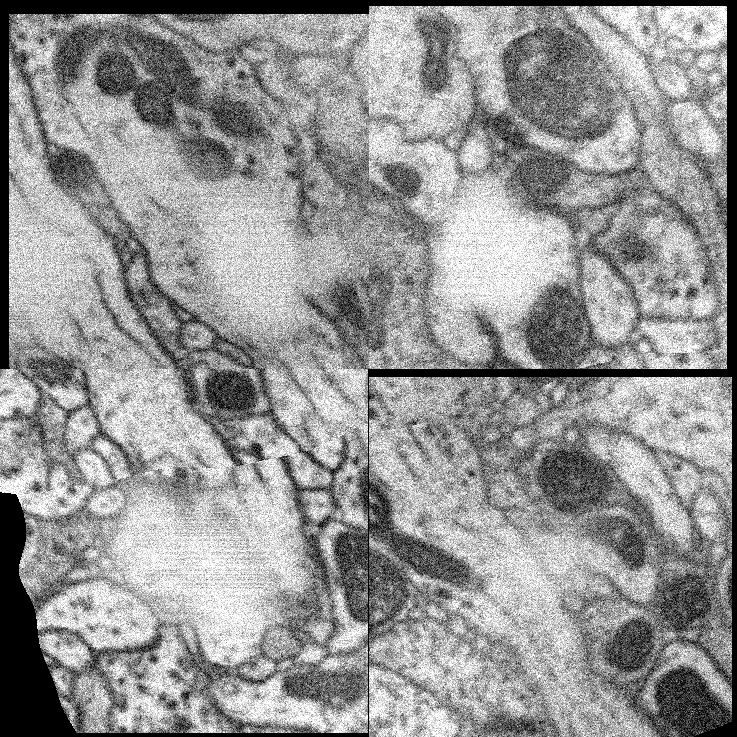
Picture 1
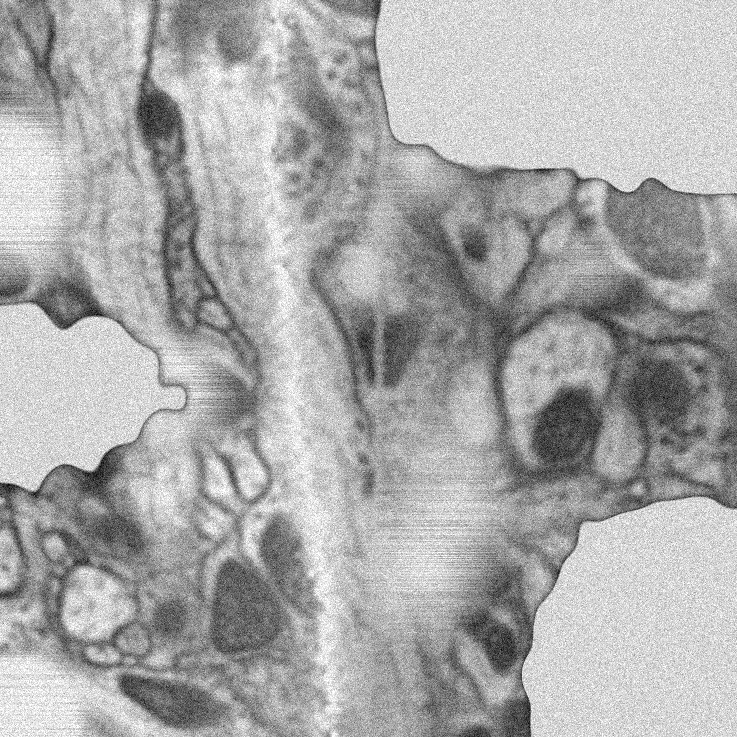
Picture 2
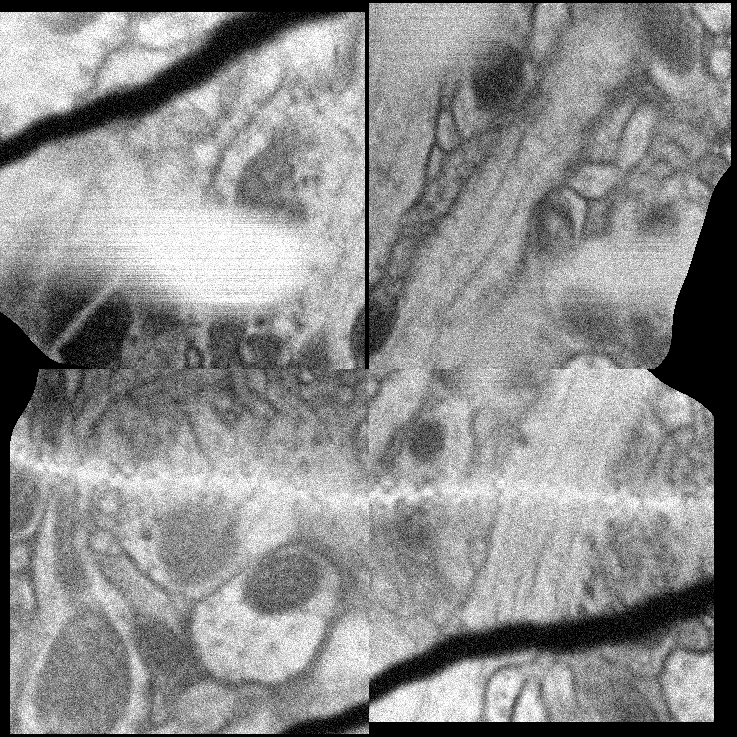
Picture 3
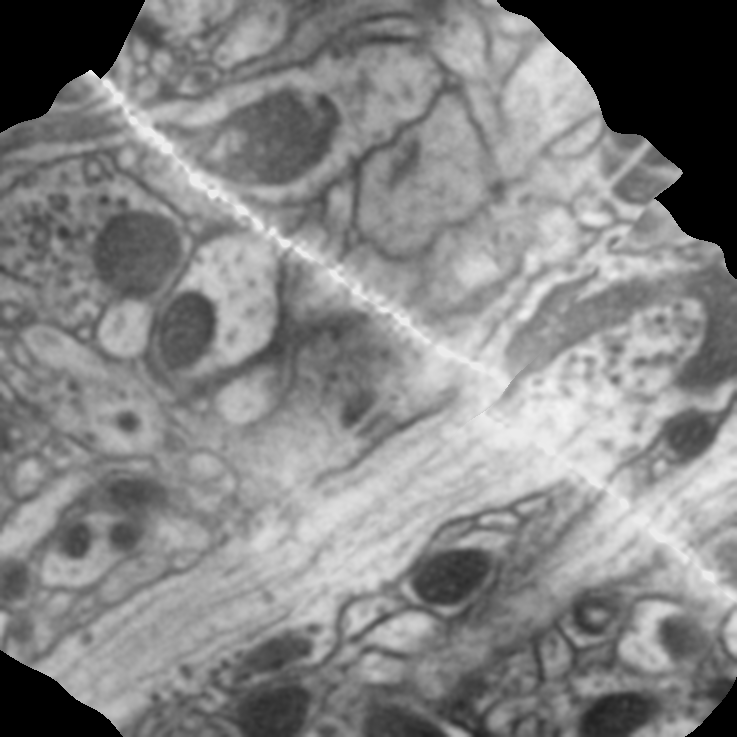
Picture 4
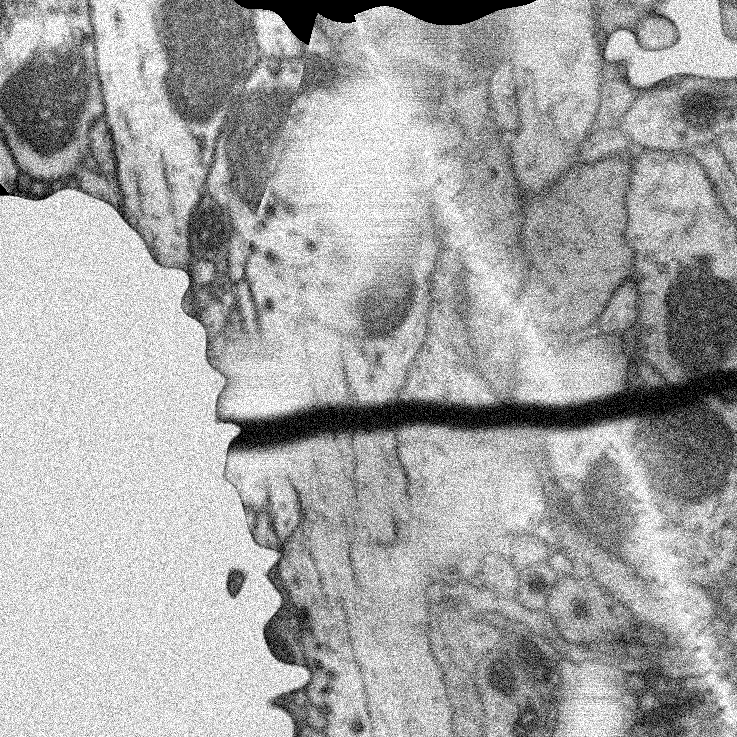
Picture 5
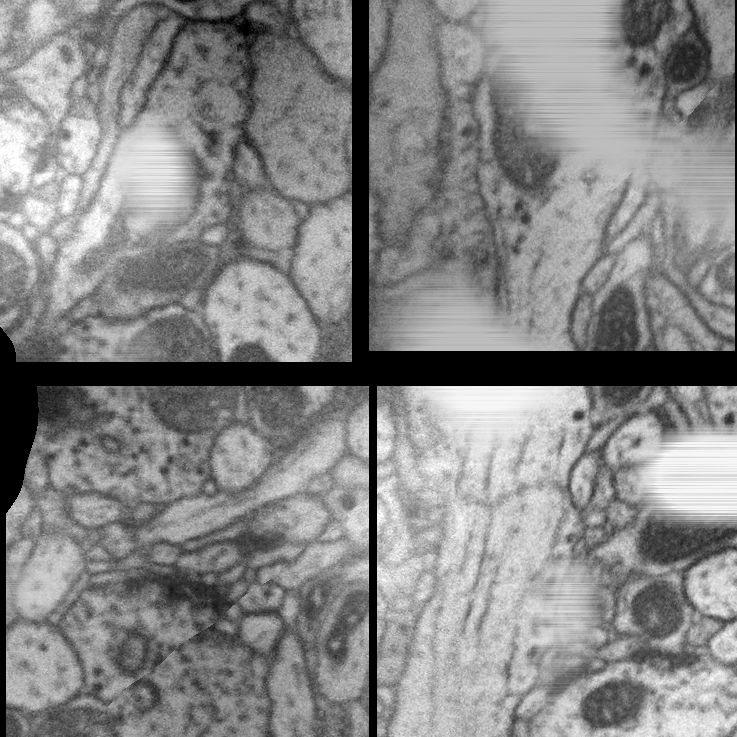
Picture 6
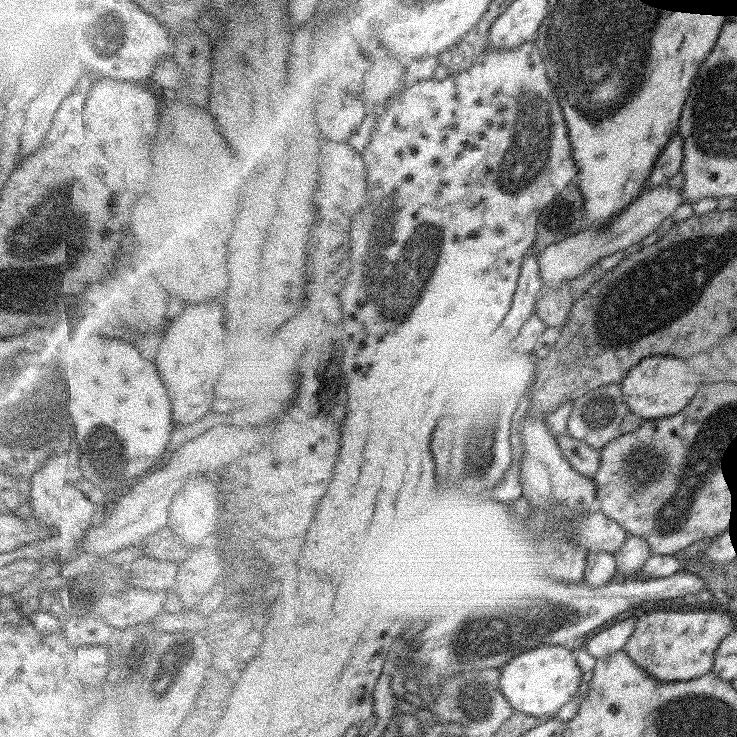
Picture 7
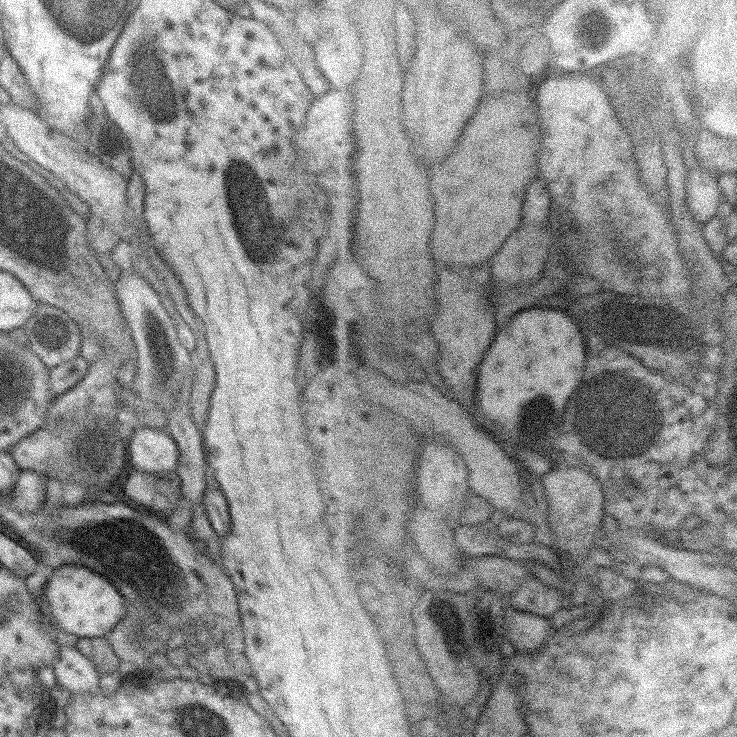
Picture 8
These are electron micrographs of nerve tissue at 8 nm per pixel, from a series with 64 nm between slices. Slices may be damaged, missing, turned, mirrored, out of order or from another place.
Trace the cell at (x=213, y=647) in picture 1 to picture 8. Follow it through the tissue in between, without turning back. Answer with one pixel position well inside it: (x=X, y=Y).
(x=85, y=603)

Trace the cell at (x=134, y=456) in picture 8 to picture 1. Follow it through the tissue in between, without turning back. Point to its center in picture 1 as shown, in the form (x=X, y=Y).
(x=305, y=473)

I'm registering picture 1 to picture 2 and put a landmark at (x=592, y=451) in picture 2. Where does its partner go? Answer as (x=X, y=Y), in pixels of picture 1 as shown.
(x=590, y=330)

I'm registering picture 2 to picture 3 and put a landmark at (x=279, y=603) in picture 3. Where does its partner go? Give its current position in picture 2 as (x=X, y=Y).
(x=557, y=404)

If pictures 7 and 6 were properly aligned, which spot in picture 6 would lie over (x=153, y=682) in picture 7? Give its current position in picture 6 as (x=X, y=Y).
(x=332, y=635)

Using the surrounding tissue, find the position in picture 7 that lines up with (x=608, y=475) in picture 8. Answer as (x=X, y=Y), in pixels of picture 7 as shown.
(x=27, y=467)

